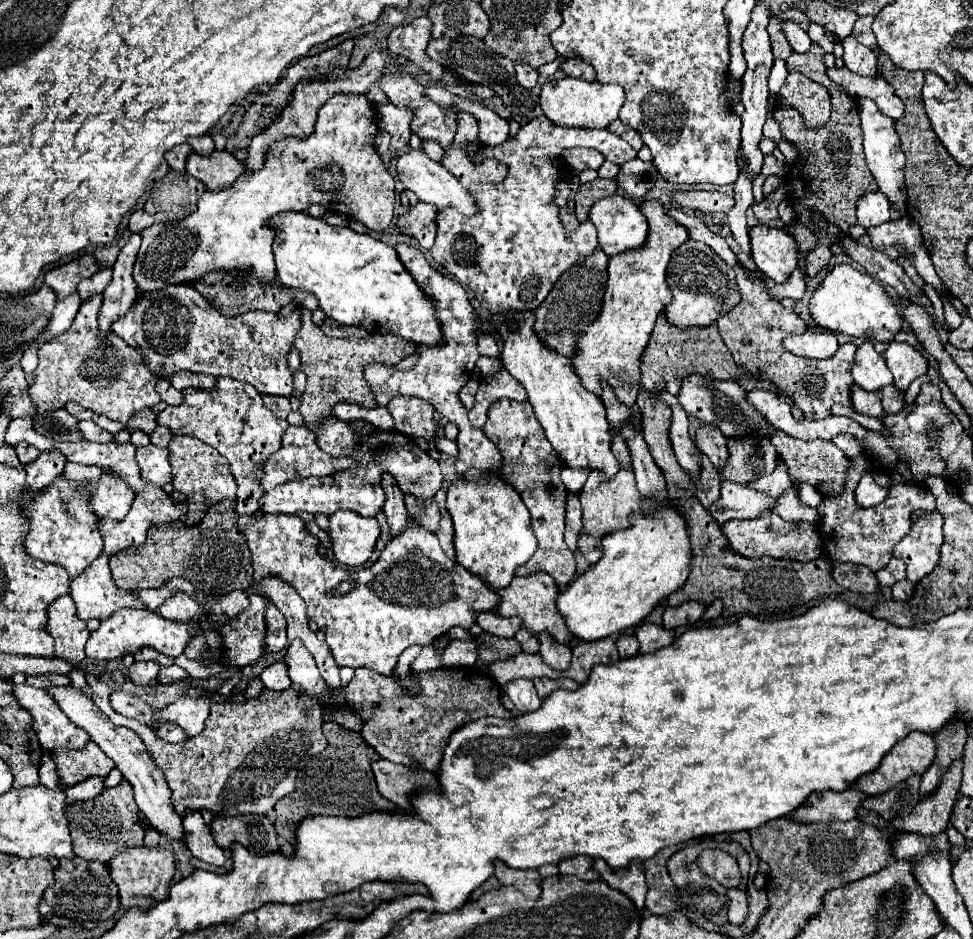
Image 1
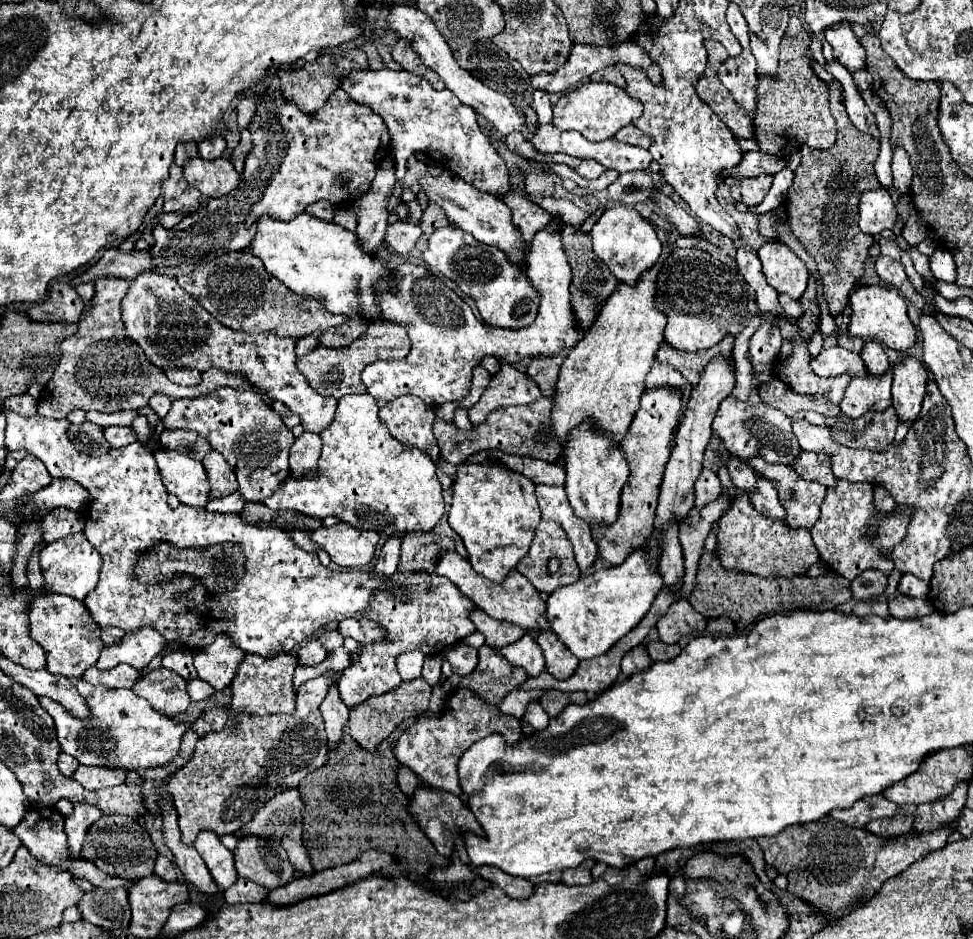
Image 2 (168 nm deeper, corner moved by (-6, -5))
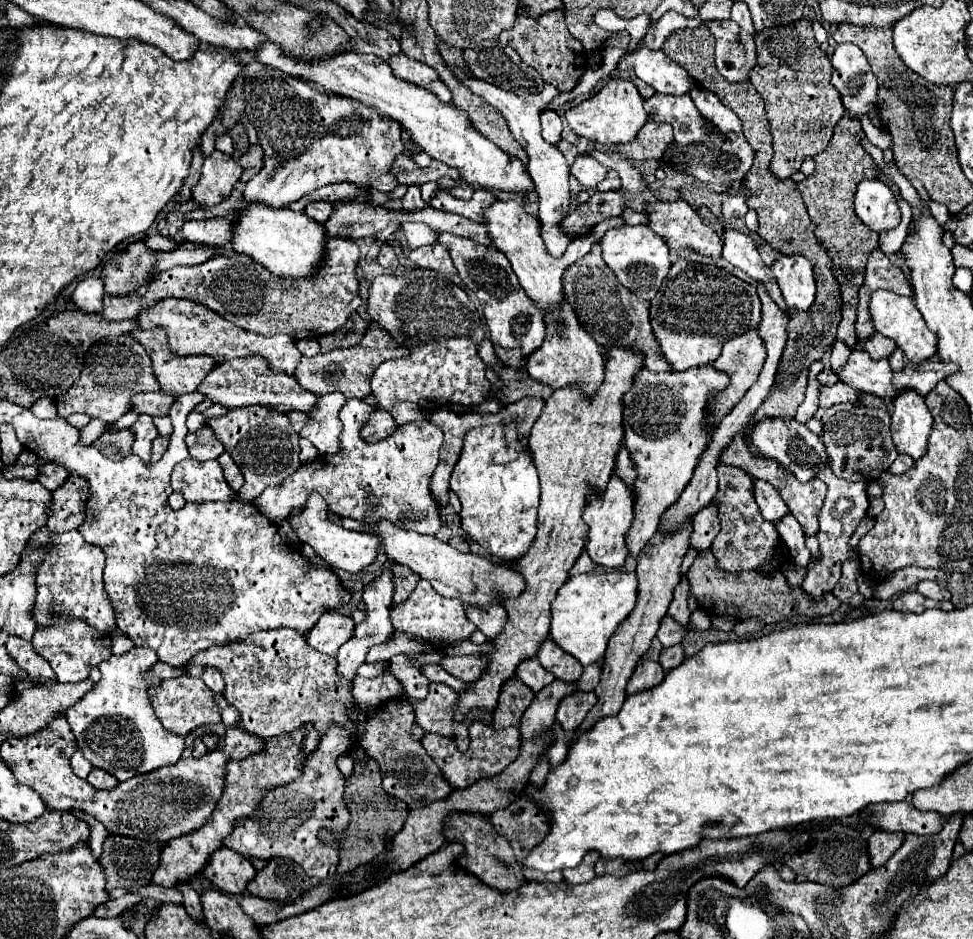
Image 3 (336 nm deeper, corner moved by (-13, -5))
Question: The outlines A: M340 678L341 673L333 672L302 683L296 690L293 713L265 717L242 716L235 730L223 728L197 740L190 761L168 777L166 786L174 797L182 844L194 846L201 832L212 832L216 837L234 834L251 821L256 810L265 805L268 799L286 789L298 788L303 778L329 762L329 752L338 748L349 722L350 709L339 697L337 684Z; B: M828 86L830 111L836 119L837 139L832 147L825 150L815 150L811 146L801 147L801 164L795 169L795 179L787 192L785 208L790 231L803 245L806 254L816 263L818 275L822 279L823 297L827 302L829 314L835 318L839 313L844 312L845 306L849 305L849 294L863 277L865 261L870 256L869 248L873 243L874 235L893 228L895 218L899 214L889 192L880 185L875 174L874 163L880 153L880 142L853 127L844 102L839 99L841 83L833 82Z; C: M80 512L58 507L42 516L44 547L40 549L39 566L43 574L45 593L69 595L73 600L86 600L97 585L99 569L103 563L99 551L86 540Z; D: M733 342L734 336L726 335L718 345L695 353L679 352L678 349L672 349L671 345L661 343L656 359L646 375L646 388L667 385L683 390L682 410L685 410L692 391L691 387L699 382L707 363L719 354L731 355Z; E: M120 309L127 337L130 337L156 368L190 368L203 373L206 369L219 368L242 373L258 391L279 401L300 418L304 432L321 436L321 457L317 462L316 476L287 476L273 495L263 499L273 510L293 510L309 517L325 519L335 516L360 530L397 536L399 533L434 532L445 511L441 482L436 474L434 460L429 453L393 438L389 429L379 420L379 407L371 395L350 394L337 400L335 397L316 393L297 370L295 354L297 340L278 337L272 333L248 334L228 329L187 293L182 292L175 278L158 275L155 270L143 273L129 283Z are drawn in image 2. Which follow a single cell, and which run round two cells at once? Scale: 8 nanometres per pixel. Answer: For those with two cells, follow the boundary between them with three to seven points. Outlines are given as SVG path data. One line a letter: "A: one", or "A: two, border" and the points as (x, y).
A: two, border (336, 685), (329, 689), (318, 705), (328, 752)
B: two, border (881, 186), (866, 190), (857, 200), (857, 224), (865, 233), (870, 233), (873, 236)
C: two, border (81, 532), (68, 533), (45, 547)
D: two, border (656, 359), (674, 367), (691, 386)
E: two, border (338, 400), (332, 421), (320, 434)

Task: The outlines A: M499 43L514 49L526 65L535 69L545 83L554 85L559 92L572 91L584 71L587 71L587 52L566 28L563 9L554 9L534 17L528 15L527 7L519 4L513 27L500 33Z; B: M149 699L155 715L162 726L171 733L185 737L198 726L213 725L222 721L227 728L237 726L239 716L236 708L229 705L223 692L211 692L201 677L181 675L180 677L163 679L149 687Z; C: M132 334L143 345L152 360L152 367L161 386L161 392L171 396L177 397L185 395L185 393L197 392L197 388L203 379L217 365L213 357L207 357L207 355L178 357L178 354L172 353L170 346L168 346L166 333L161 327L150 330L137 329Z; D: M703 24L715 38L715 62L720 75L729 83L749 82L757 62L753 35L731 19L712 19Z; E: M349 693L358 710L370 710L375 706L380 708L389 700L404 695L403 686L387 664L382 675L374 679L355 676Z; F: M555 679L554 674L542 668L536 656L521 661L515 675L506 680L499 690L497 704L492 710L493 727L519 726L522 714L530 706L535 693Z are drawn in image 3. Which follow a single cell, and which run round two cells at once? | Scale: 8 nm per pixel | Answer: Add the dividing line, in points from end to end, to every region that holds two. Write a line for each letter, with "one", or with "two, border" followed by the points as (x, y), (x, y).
A: one
B: two, border (216, 693), (213, 702), (218, 709), (221, 720)
C: one
D: one
E: one
F: two, border (516, 673), (517, 677), (534, 693)

